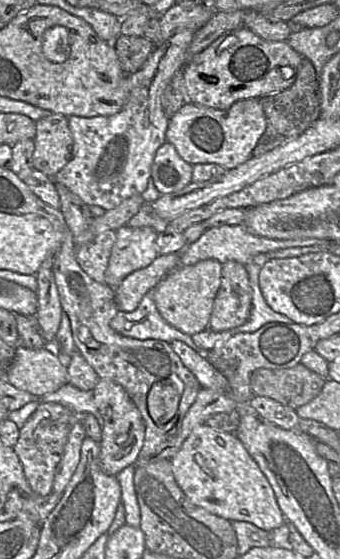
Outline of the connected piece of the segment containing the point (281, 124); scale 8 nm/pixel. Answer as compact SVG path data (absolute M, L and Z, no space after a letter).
M303 57L295 82L283 91L260 97L259 101L264 109L267 125L265 132L253 149L253 157L260 156L296 138L320 118L319 80L313 64Z

